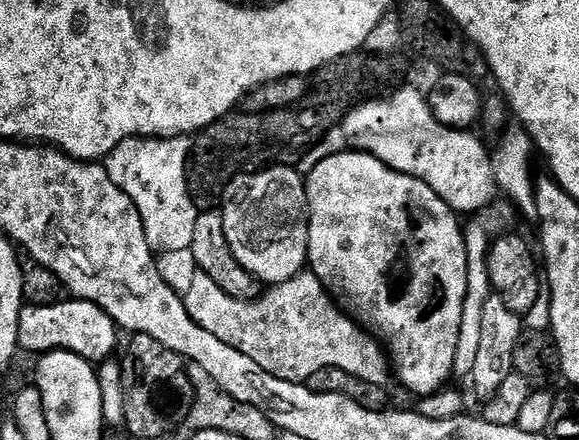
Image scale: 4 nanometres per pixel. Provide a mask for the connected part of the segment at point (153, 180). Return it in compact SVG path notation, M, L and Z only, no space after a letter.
M135 136L120 142L104 161L112 182L116 182L116 186L120 186L120 190L124 190L124 194L128 194L128 198L132 198L132 202L140 210L148 246L155 253L184 250L192 246L192 234L196 230L200 208L199 205L194 205L195 197L186 183L191 156L192 144L187 137Z

